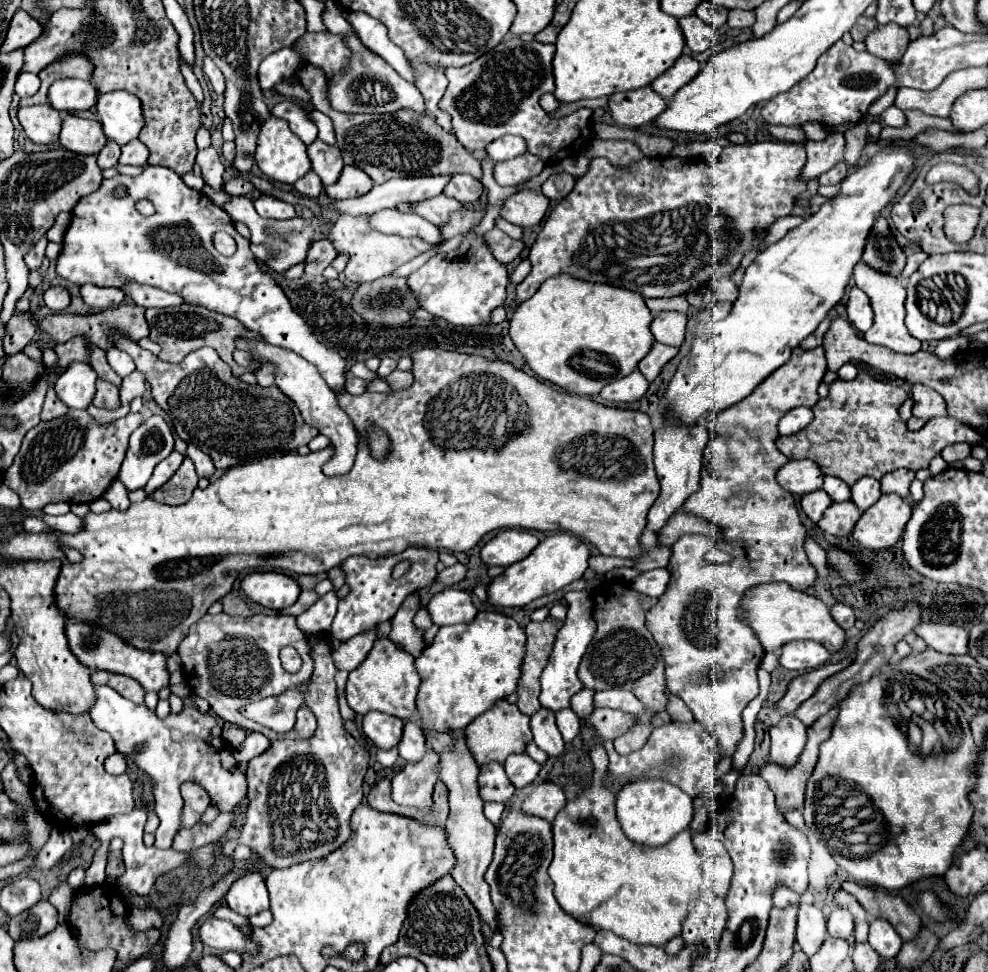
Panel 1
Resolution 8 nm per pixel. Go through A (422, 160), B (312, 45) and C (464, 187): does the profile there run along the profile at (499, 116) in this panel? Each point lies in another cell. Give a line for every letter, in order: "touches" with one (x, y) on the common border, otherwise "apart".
A: touches (461, 143)
B: apart
C: apart

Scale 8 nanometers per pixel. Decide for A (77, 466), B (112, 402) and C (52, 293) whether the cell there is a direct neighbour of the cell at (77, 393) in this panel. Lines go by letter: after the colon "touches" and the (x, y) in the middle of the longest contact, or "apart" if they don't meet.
A: touches (77, 409)
B: touches (96, 390)
C: apart

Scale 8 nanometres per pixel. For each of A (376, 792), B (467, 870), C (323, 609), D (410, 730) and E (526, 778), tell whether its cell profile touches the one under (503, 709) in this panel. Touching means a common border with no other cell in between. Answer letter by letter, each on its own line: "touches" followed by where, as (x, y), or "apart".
A: apart
B: touches (469, 748)
C: apart
D: apart
E: touches (512, 754)

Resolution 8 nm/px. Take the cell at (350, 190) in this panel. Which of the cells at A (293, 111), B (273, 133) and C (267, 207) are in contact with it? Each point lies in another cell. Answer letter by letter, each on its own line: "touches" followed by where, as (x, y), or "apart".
A: apart
B: apart
C: apart

